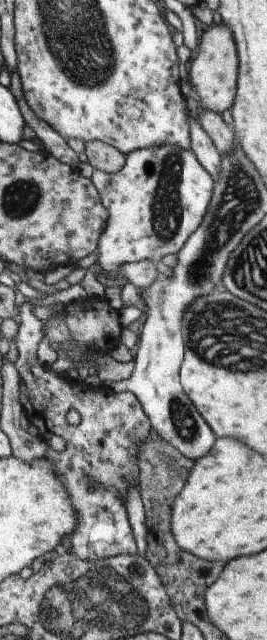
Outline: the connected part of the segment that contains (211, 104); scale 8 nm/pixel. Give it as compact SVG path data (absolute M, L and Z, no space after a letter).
M223 21L218 25L212 23L210 28L202 34L202 40L200 40L195 54L187 63L187 67L189 82L196 90L200 106L204 110L212 110L212 112L218 112L221 115L224 110L231 108L238 86L239 60L234 34L230 32L230 28Z

